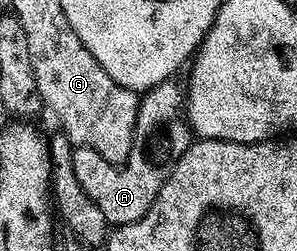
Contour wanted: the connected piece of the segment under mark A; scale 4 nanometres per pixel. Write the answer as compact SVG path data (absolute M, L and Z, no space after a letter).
M168 80L146 91L142 95L135 138L131 142L131 151L126 162L116 164L105 160L105 156L97 156L93 148L74 147L71 151L73 173L81 188L85 188L85 196L101 208L105 220L112 227L133 224L133 220L141 220L145 212L157 200L157 192L161 192L161 184L169 176L169 172L181 160L181 156L193 141L193 131L187 125L184 114L185 90L178 81Z

